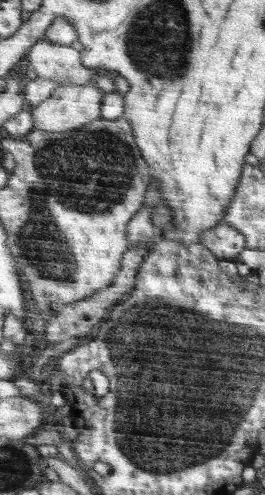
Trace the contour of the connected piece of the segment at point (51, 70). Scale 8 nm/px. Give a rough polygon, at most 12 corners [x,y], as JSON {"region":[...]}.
{"region":[[45,36],[28,61],[38,77],[97,84],[116,93],[113,74],[89,69],[81,50]]}

